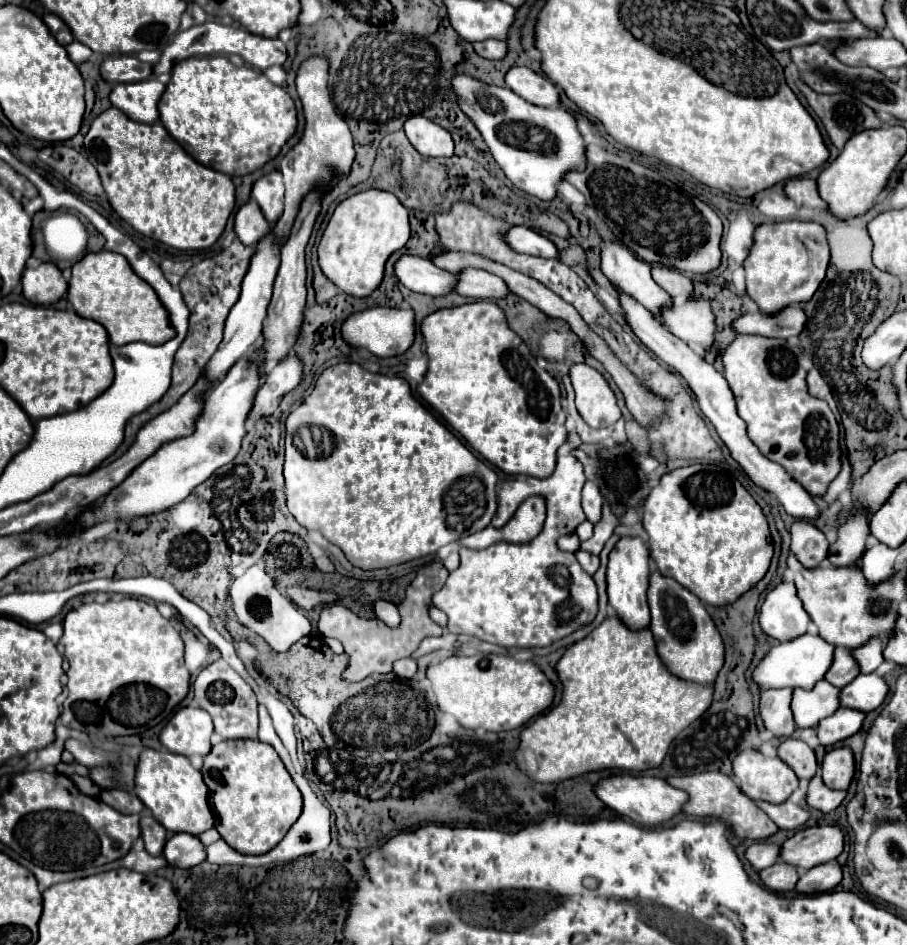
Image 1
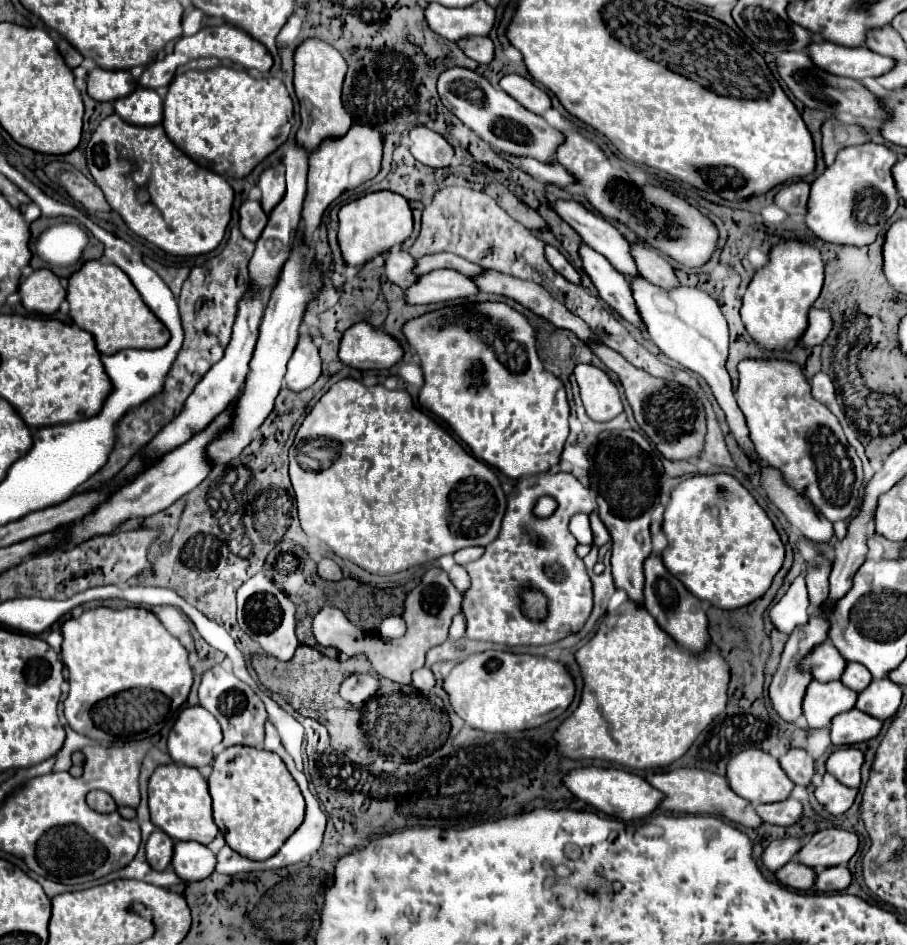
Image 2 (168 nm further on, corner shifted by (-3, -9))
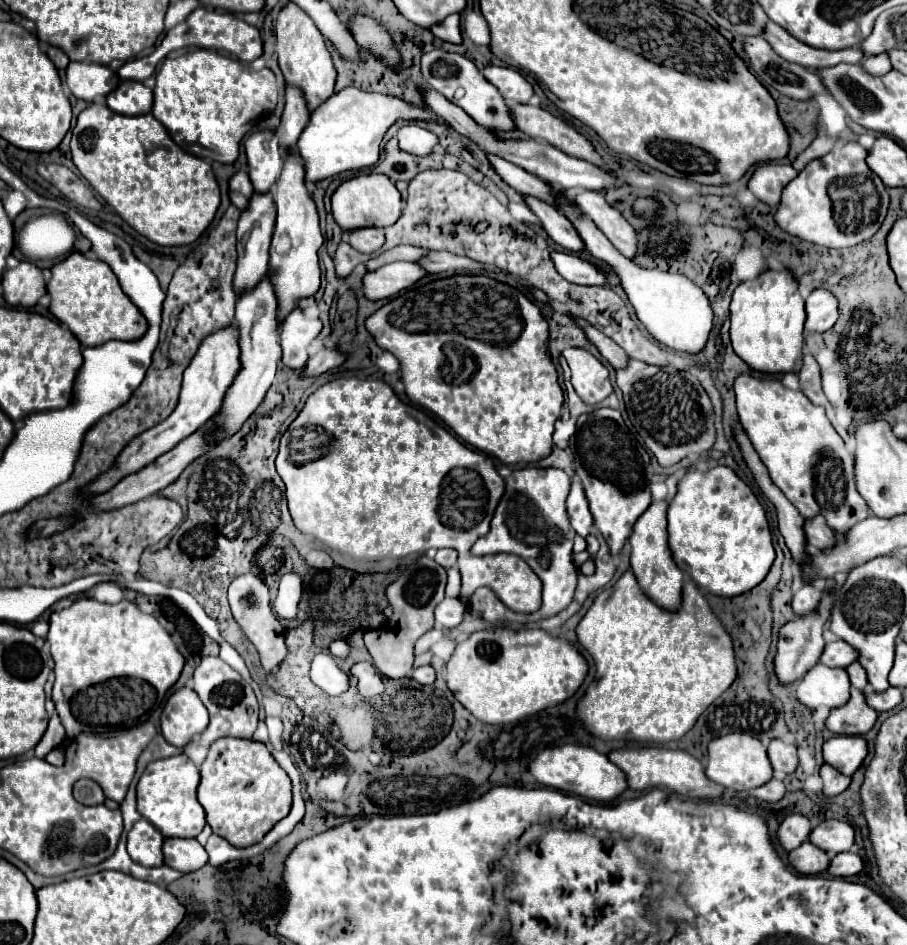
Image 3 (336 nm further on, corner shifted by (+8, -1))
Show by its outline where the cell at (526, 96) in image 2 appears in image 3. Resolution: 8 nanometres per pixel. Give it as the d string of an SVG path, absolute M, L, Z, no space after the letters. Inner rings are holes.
M487 66L483 76L501 92L509 104L527 104L533 96L533 86L513 68L507 66Z

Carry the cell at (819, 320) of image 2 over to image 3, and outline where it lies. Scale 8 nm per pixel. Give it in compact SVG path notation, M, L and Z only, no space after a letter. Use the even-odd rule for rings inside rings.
M817 288L807 296L805 312L807 312L805 328L825 332L833 328L833 324L839 318L839 302L831 290Z

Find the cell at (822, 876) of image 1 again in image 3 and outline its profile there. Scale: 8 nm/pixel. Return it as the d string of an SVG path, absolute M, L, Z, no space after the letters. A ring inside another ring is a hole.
M843 852L831 858L831 866L829 866L829 874L831 876L839 876L839 878L847 878L847 876L855 876L863 870L863 860L859 854L855 852Z

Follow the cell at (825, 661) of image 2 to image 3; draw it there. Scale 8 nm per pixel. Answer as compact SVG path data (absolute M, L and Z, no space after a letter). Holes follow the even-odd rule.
M835 640L829 642L823 650L821 662L829 668L847 668L849 664L853 664L859 658L859 652L855 648L851 648L847 642L843 640Z

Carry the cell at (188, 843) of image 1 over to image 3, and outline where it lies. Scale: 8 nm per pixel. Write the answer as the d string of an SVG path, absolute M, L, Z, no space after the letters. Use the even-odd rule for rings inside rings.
M165 838L165 864L187 874L207 864L207 852L195 838Z

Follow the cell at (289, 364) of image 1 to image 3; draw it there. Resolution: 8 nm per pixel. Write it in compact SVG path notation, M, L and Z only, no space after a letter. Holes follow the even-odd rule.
M293 308L281 324L283 364L301 370L307 364L309 344L319 336L321 328L319 318L307 318L301 308Z

